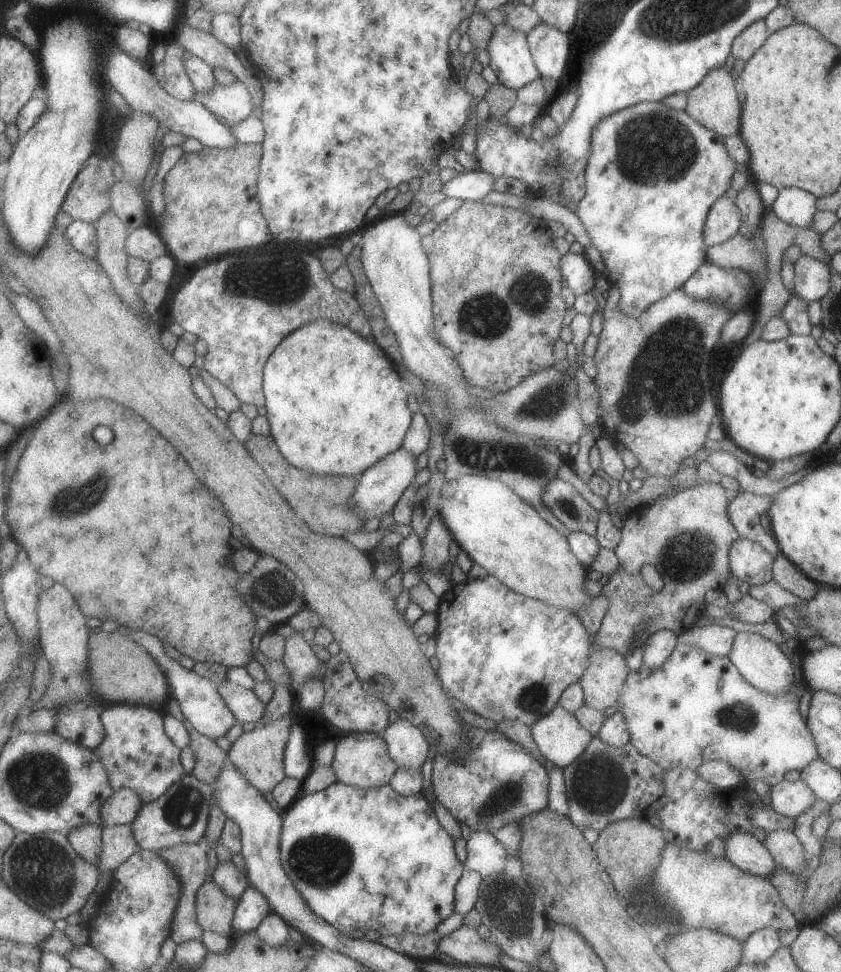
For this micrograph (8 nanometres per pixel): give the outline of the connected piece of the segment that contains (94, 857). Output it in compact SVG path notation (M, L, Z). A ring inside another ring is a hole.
M87 824L71 830L67 835L74 844L75 850L83 857L99 866L101 852L103 852L103 831L105 826Z

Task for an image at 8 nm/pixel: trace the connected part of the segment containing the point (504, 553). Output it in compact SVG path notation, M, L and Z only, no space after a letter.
M471 475L452 480L437 503L437 512L443 516L454 540L471 556L473 563L479 564L489 575L496 576L515 592L567 608L573 614L591 602L593 596L585 590L590 569L571 550L568 537L547 522L533 504L521 498L501 479Z

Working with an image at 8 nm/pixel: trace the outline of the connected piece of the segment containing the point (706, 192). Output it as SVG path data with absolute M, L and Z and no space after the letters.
M661 101L638 102L633 106L623 108L623 110L615 112L615 114L611 114L610 117L603 118L595 126L595 130L591 130L591 156L589 156L589 162L587 162L587 168L585 168L585 184L587 184L585 186L585 198L577 204L575 214L581 220L590 242L601 255L610 284L615 285L617 290L619 290L621 300L618 301L618 306L623 311L623 314L639 318L656 300L665 298L669 292L677 290L677 288L682 288L687 296L691 296L695 300L709 300L709 302L715 302L715 304L723 304L731 312L731 315L745 308L747 300L753 294L753 278L744 270L719 268L719 266L715 266L712 262L707 261L705 256L705 248L707 246L703 242L702 236L707 212L715 204L715 200L723 196L725 190L730 187L729 184L733 173L737 170L735 165L736 162L725 150L724 138L721 138L715 132L711 132L711 130L707 130L699 122L695 122L685 110L667 108L665 104L661 104Z

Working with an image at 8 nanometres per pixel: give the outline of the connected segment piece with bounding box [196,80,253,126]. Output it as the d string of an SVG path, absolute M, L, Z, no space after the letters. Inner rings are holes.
M239 80L235 84L217 84L217 88L207 94L197 92L196 100L202 102L217 116L227 120L232 126L243 122L253 112L251 92Z

